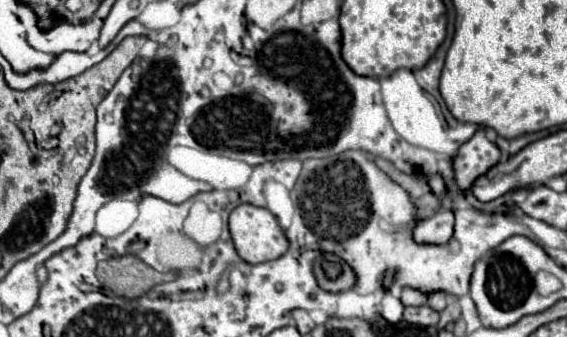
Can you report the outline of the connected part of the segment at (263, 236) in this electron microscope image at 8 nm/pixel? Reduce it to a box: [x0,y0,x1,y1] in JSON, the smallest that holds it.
[229,203,289,265]

